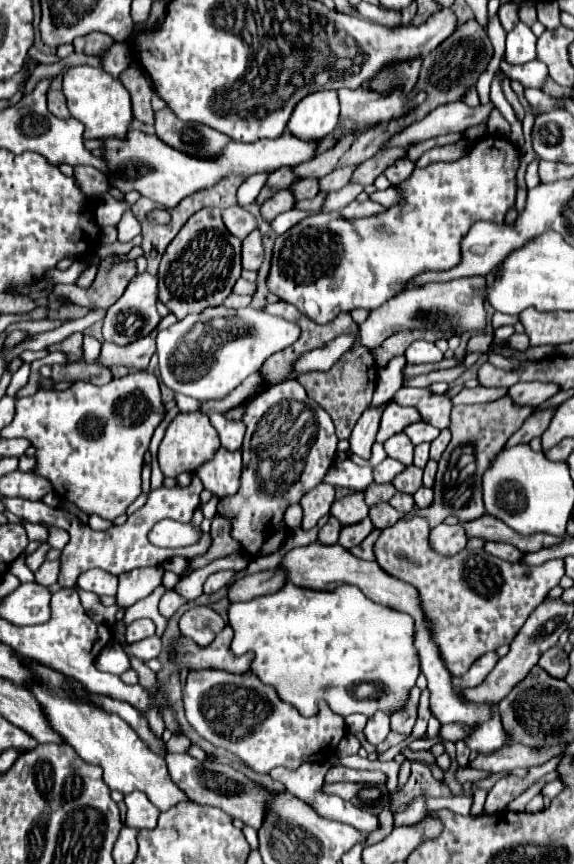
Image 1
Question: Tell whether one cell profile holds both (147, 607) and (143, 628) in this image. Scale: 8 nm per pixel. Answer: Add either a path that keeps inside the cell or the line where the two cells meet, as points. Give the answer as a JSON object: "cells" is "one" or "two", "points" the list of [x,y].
{"cells":"two","points":[[125,627],[128,627],[132,622],[134,622],[134,620],[139,620],[140,618],[149,618],[155,624],[156,634]]}

